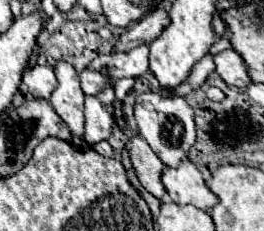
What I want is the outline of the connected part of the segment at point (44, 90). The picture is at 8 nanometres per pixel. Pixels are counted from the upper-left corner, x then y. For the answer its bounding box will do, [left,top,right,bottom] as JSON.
[23,65,57,99]

